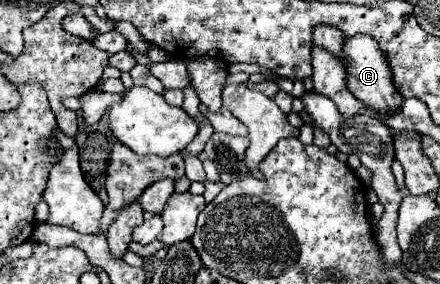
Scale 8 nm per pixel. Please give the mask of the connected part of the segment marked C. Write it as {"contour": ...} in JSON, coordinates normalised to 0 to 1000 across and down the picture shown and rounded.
{"contour":[[[823,116],[805,130],[777,130],[777,201],[786,243],[786,292],[800,335],[809,335],[809,349],[836,363],[836,377],[855,377],[855,391],[891,391],[891,377],[909,363],[914,335],[895,299],[891,243],[850,130]]]}

